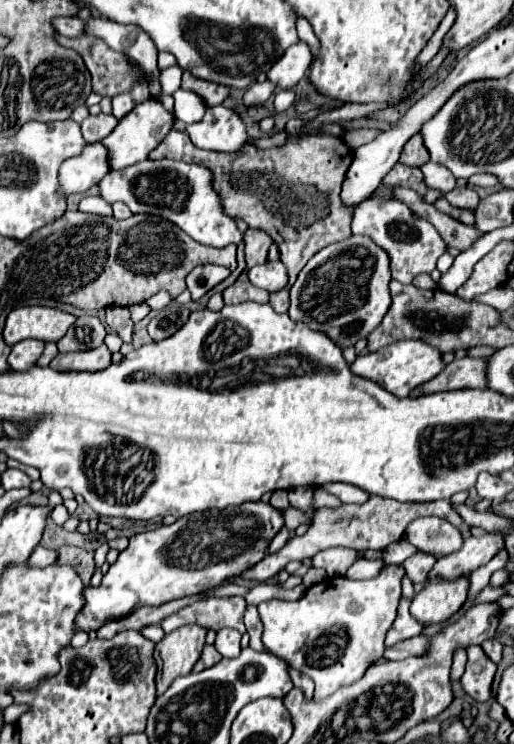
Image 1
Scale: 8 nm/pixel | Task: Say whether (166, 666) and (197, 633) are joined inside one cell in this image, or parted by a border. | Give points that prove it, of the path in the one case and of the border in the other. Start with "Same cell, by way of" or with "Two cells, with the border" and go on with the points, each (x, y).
Same cell, by way of (180, 647)

